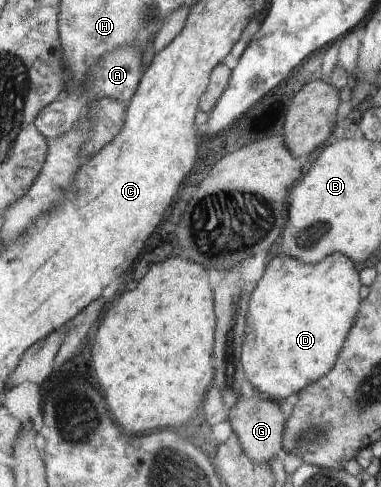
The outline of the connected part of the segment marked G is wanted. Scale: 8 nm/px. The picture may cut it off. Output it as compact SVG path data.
M257 393L246 401L241 398L228 410L228 419L232 429L238 436L245 454L256 463L270 463L273 456L281 455L282 434L285 428L285 416L279 407L279 402L262 397Z

